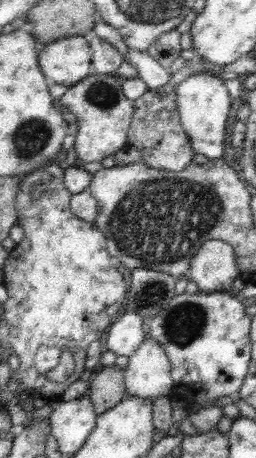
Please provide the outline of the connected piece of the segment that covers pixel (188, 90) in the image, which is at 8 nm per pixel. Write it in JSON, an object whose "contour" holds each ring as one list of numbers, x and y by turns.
{"contour":[[207,73,193,74,177,86,176,95,178,114,194,151,207,159,221,158,225,153,226,123,232,108,232,97,227,92,223,79]]}

